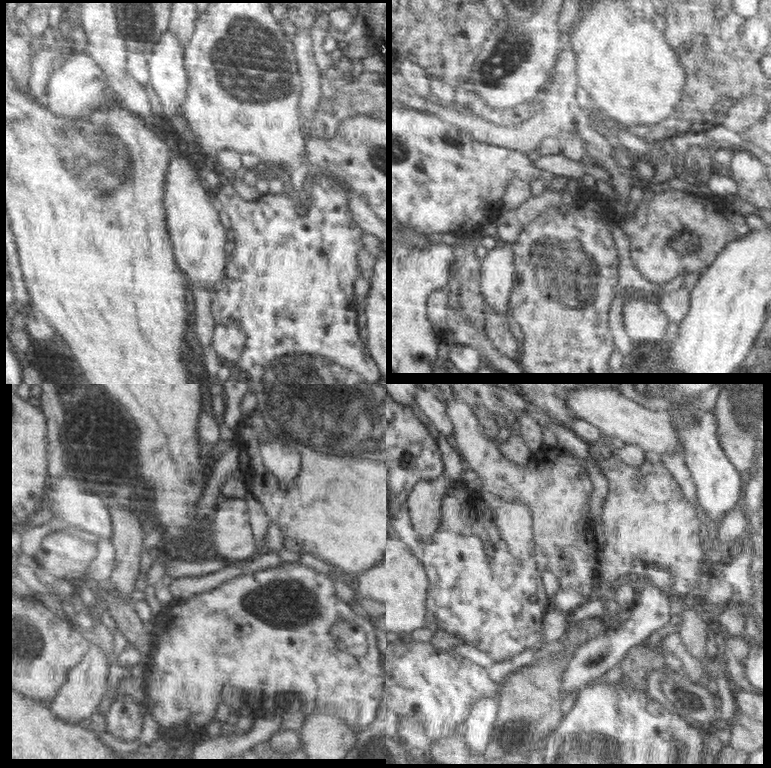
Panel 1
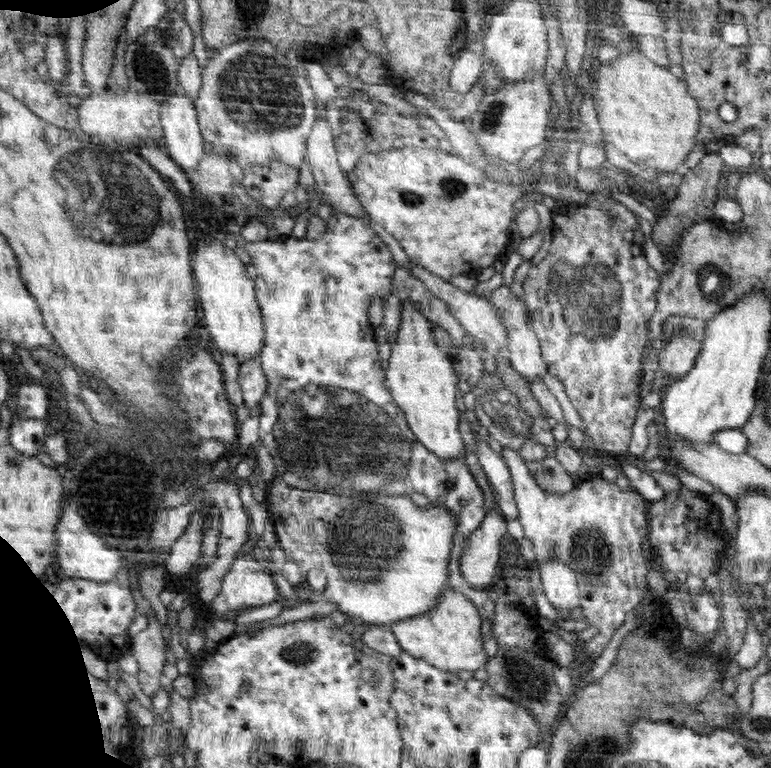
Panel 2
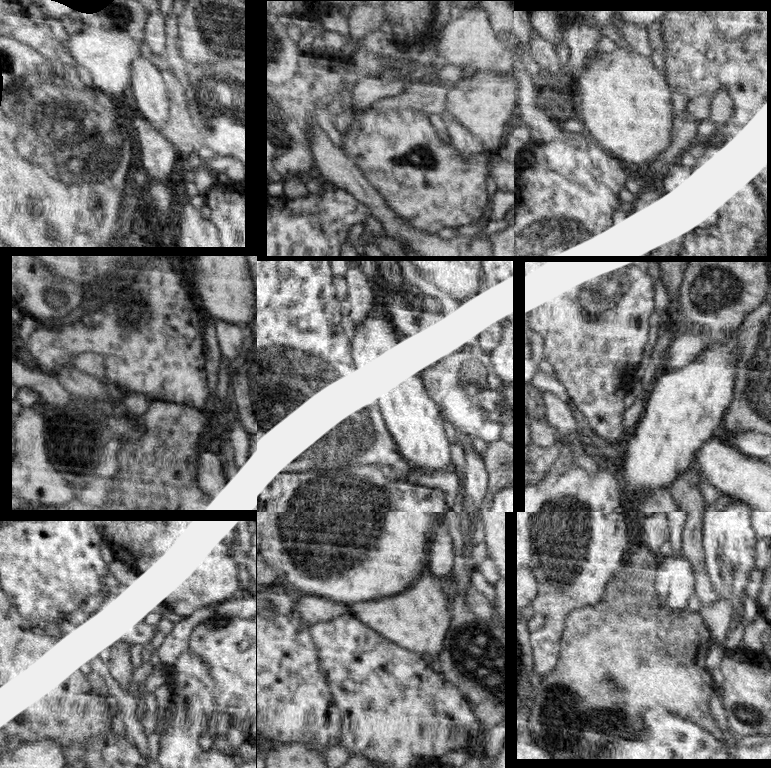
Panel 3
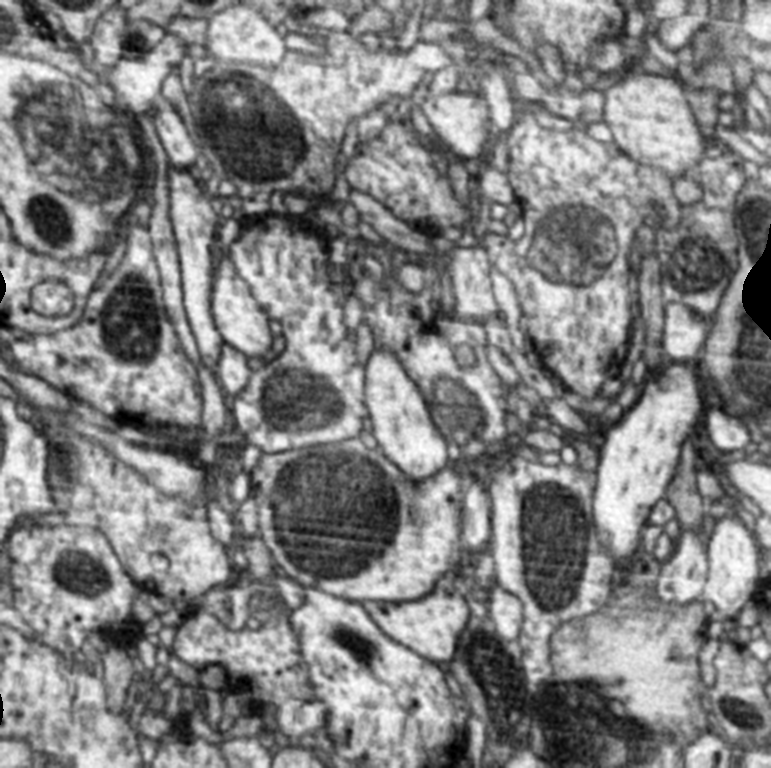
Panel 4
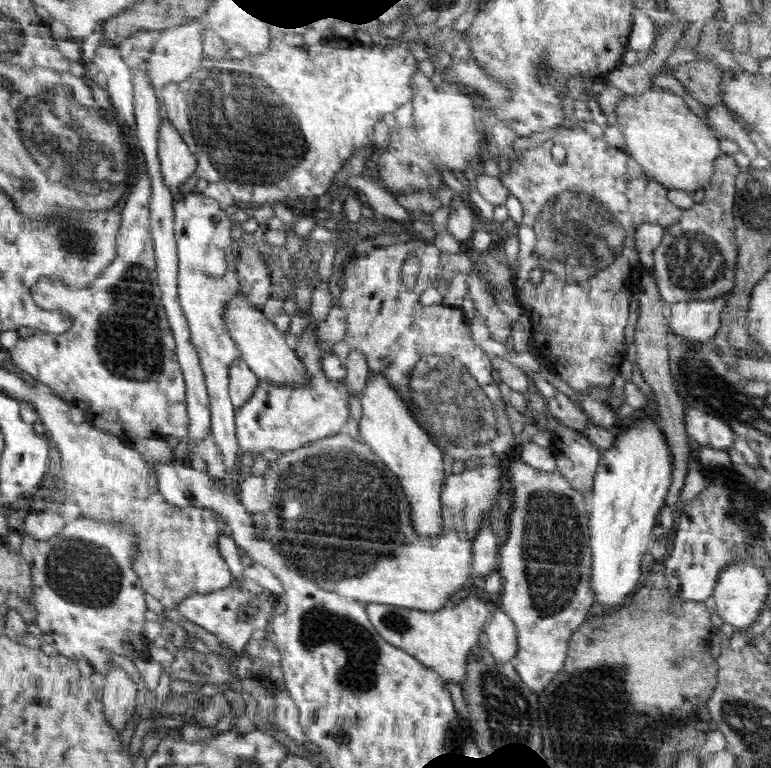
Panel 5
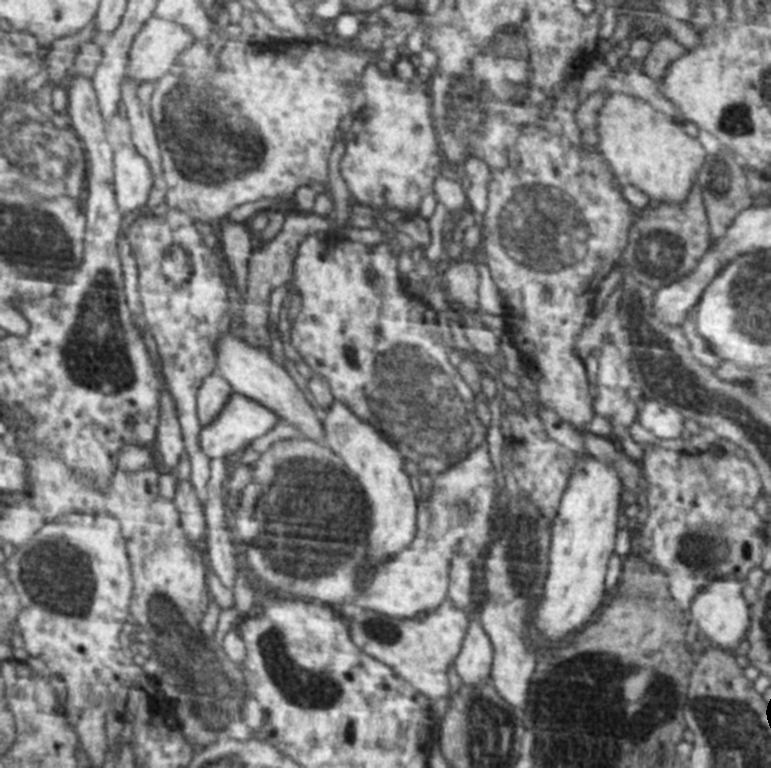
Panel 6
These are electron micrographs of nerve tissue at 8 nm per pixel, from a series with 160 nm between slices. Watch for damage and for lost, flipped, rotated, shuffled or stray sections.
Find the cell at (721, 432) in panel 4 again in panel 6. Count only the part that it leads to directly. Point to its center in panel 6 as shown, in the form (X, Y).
(664, 421)

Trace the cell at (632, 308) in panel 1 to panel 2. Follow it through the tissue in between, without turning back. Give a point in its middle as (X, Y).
(677, 358)

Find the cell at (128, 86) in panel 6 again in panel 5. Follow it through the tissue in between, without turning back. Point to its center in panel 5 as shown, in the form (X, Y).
(176, 103)

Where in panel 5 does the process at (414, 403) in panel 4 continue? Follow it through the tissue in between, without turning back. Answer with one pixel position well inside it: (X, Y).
(389, 429)

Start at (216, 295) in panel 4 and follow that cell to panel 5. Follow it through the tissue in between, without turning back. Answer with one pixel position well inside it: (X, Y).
(264, 348)

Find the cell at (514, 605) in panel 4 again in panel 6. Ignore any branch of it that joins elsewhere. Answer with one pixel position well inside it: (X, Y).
(474, 665)

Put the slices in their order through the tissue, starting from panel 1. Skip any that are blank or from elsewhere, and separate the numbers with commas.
1, 2, 3, 4, 5, 6

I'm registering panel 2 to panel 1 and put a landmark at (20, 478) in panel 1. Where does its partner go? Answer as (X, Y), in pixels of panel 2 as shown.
(42, 535)

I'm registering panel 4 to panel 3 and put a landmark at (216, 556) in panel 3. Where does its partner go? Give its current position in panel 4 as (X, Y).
(208, 535)

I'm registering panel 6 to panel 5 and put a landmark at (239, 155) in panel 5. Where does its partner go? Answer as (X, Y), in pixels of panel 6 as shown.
(204, 158)

